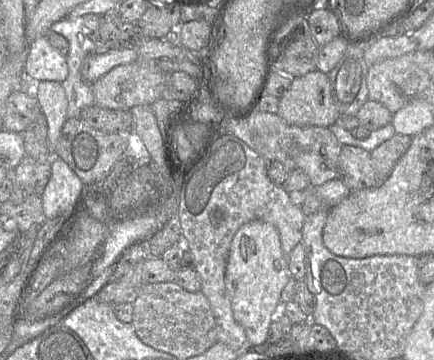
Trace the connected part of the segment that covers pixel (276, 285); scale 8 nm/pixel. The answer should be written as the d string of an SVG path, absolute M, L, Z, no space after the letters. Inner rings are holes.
M259 220L242 225L228 252L225 285L233 317L244 329L248 344L266 342L269 326L281 310L280 296L290 277L277 229Z

